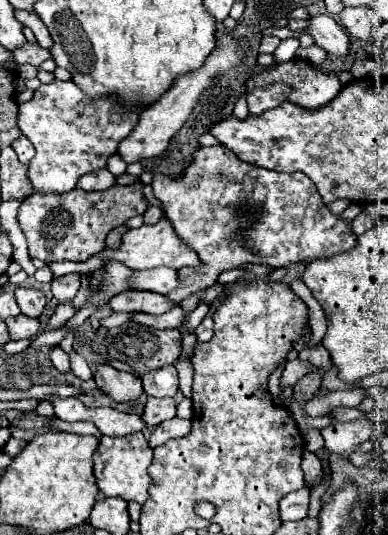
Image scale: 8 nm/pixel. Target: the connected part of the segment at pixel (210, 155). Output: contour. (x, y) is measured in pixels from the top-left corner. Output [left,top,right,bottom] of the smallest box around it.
[152,144,356,304]

